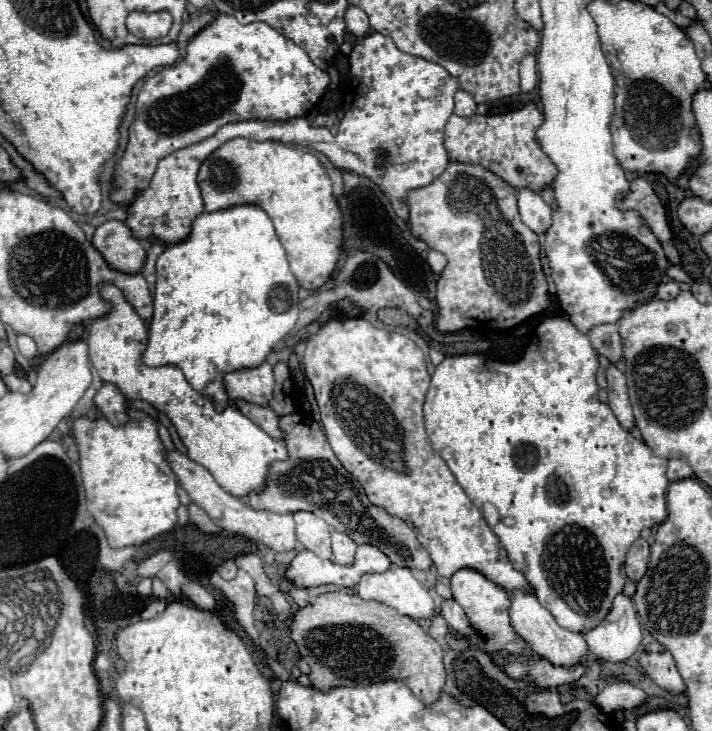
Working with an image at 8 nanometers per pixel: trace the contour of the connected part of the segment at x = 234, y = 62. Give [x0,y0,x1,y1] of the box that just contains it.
[112,14,328,204]

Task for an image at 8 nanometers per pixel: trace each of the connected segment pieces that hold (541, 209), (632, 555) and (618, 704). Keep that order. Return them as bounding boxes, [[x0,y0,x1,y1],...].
[[518,188,552,234],[626,538,650,582],[596,682,648,714]]

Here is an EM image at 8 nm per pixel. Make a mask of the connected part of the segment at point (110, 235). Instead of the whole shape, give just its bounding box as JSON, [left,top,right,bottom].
[92,220,146,274]

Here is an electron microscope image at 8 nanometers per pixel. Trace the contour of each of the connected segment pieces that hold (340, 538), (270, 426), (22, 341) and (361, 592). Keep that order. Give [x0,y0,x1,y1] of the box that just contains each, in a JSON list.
[[332,532,356,566],[236,400,286,440],[18,336,36,360],[356,564,436,620]]

